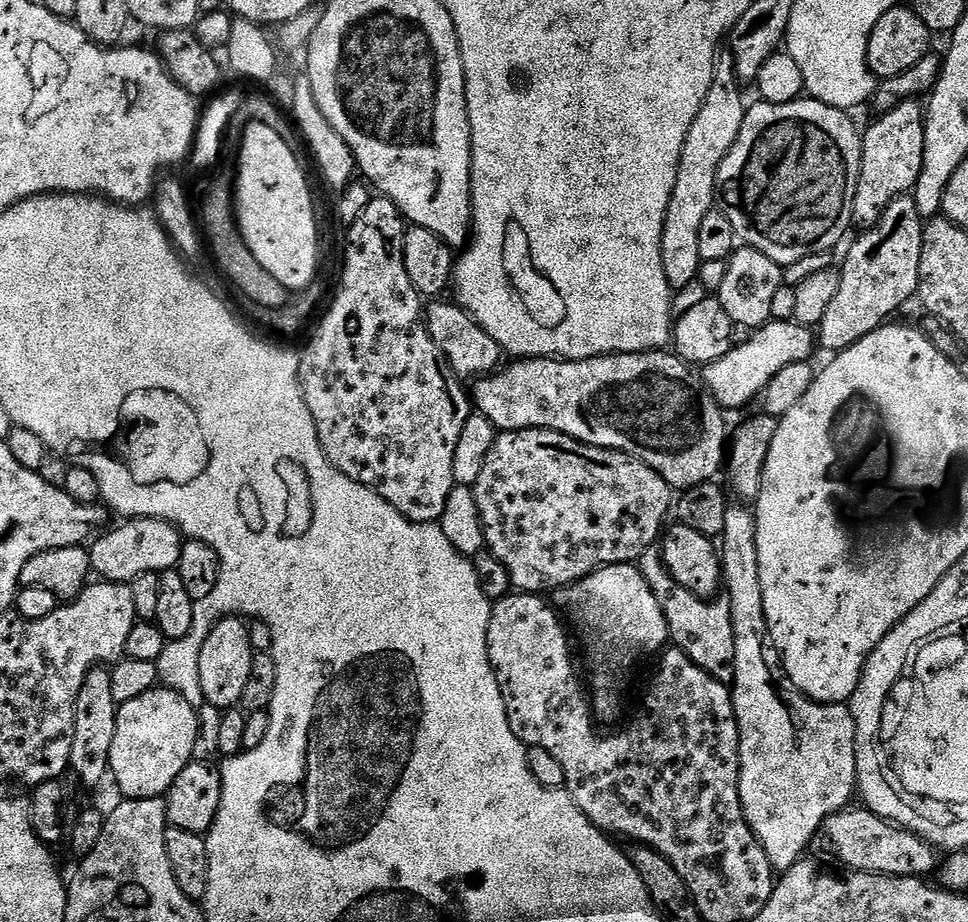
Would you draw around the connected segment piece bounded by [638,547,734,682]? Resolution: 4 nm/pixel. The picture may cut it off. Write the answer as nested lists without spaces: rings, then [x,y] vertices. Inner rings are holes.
[[[655,547],[645,550],[638,561],[638,567],[644,574],[644,581],[656,595],[660,609],[664,611],[669,641],[679,648],[700,671],[708,673],[709,676],[721,682],[731,681],[734,632],[727,607],[723,603],[712,604],[716,602],[690,594],[690,590],[673,582],[667,570],[664,569],[660,553]]]

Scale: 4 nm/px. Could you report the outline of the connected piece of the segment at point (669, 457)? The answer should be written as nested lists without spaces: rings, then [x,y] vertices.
[[[671,351],[621,352],[589,360],[520,358],[506,368],[487,378],[477,379],[476,389],[470,392],[475,411],[500,432],[545,428],[574,438],[580,444],[624,452],[657,472],[673,490],[709,483],[715,477],[712,475],[719,468],[721,471],[725,463],[725,413],[711,396],[702,395],[697,377],[696,380],[692,377],[693,369]]]

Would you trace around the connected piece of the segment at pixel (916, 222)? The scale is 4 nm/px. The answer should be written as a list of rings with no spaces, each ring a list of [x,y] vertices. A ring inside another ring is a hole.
[[[911,195],[897,196],[880,216],[880,221],[871,225],[852,245],[844,256],[844,265],[839,265],[838,292],[830,301],[826,314],[818,326],[818,344],[828,354],[842,352],[856,344],[866,334],[889,323],[892,316],[908,299],[917,295],[920,287],[918,262],[922,254],[922,238],[925,221],[916,211],[916,202]]]

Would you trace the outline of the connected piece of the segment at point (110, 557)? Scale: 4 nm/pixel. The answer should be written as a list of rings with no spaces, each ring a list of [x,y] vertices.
[[[147,518],[125,519],[105,536],[99,536],[91,541],[92,548],[89,547],[87,553],[91,571],[95,575],[97,572],[100,575],[97,577],[104,582],[132,582],[138,576],[175,569],[182,543],[182,537],[175,528]]]

